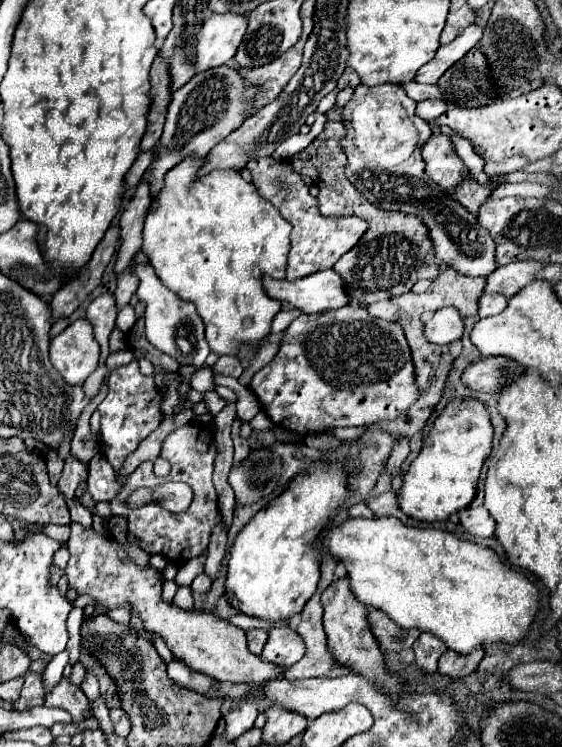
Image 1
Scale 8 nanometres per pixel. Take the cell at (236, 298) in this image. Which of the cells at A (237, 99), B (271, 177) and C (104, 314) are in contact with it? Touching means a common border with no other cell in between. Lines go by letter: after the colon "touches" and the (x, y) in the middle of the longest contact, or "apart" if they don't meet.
A: touches (172, 168)
B: touches (284, 217)
C: apart

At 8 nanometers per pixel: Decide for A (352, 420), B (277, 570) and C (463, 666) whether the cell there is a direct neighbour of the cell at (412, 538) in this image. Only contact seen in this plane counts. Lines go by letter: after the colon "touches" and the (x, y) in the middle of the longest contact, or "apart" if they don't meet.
A: apart
B: touches (323, 530)
C: touches (465, 653)

